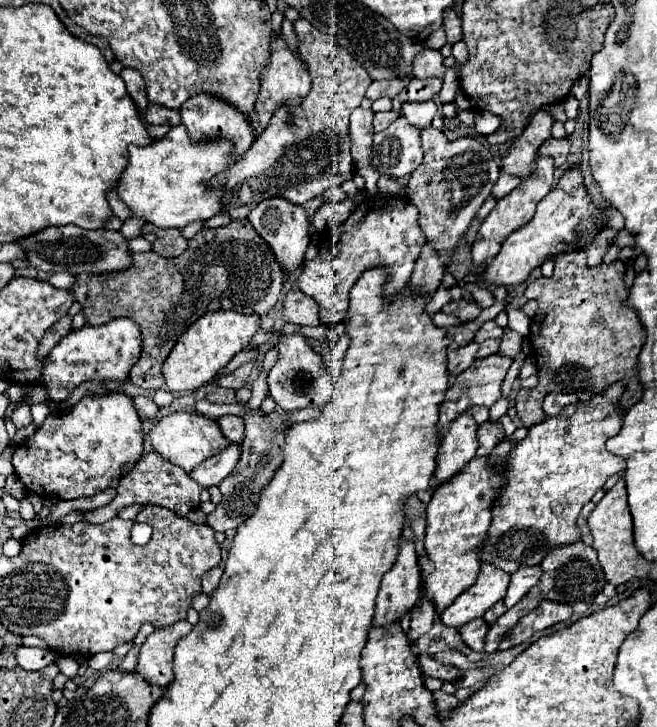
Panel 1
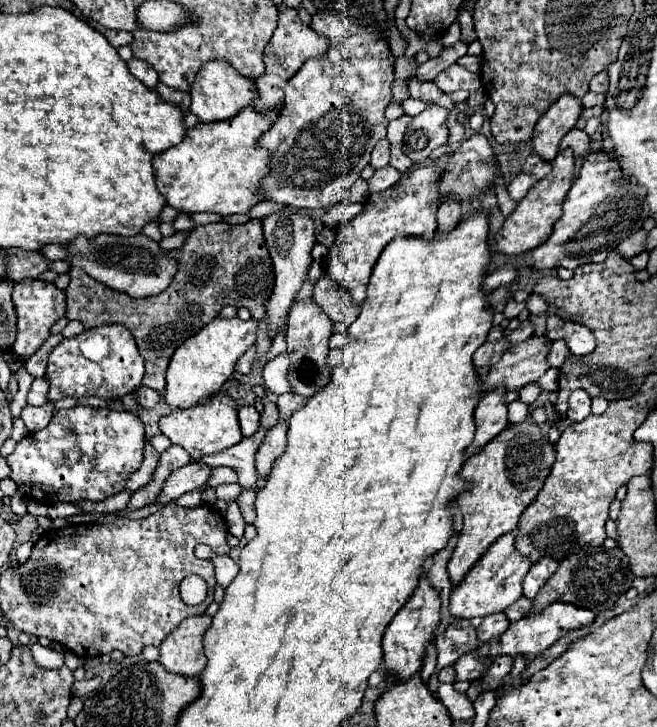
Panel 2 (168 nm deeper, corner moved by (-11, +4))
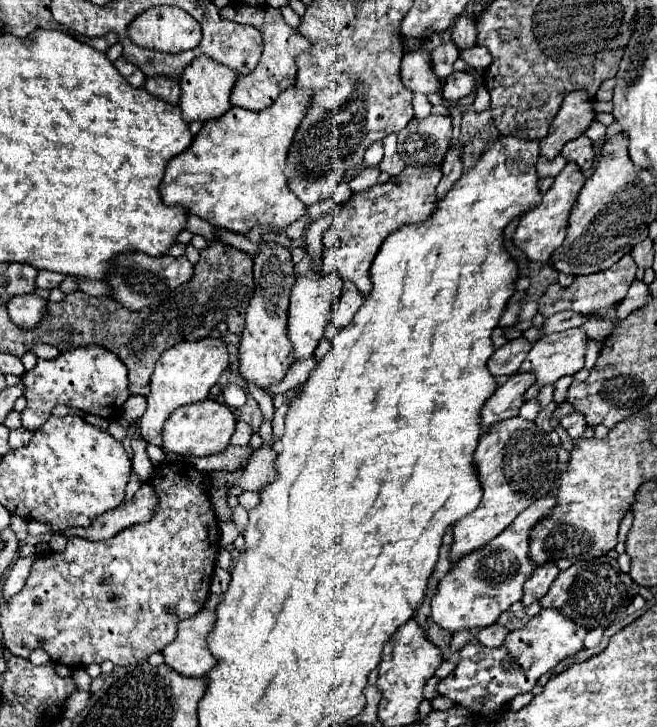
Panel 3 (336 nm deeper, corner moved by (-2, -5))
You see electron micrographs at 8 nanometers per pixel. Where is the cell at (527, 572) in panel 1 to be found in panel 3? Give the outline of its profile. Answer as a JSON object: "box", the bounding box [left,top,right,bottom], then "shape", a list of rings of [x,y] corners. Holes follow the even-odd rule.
{"box":[522,563,558,605],"shape":[[[546,563],[546,565],[540,565],[534,569],[532,577],[524,583],[524,597],[522,597],[522,603],[524,605],[530,605],[534,601],[538,601],[540,597],[544,597],[552,585],[552,581],[556,579],[558,575],[558,567],[552,565],[552,563]]]}

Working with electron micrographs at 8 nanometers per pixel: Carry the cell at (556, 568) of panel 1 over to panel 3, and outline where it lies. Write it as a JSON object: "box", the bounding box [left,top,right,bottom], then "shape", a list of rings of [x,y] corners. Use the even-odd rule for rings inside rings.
{"box":[540,555,636,629],"shape":[[[602,555],[590,561],[576,561],[566,571],[560,571],[550,591],[540,599],[540,605],[554,607],[574,623],[586,629],[594,629],[608,627],[610,623],[620,619],[620,615],[626,611],[634,595],[636,595],[634,581],[620,571],[616,559]]]}

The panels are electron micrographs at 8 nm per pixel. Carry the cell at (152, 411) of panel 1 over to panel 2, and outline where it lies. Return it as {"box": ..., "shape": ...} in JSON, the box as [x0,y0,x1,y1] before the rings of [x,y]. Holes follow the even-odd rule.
{"box":[133,386,161,408],"shape":[[[139,386],[139,388],[133,392],[133,396],[135,396],[137,404],[143,406],[143,408],[155,406],[155,404],[159,402],[159,398],[161,398],[159,392],[155,392],[155,390],[151,390],[151,388],[145,388],[145,386]]]}

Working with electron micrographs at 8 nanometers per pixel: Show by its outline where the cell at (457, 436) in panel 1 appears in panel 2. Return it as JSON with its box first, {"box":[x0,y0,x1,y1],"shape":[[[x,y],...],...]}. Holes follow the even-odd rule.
{"box":[467,388,509,456],"shape":[[[495,388],[483,394],[477,410],[475,410],[475,424],[477,424],[477,432],[475,432],[475,440],[473,444],[467,448],[467,456],[479,452],[479,448],[483,448],[489,440],[493,440],[501,430],[507,428],[509,420],[507,420],[507,400],[505,400],[507,390],[505,388]]]}

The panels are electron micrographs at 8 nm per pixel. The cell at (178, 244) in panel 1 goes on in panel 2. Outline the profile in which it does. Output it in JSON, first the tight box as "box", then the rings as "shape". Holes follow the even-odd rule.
{"box":[191,212,227,224],"shape":[[[205,212],[205,214],[191,214],[191,218],[197,222],[197,224],[213,224],[213,222],[227,222],[225,216],[221,214],[211,214],[211,212]]]}

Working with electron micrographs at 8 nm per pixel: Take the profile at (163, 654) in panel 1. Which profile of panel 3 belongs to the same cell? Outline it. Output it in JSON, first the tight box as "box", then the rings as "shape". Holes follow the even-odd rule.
{"box":[164,609,216,677],"shape":[[[202,609],[190,619],[178,623],[176,639],[164,647],[164,663],[184,677],[204,677],[216,659],[212,657],[206,637],[214,627],[214,613]]]}

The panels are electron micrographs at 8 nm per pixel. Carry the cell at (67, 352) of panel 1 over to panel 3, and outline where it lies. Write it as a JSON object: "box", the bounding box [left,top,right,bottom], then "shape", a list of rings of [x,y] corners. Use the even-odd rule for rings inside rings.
{"box":[22,345,130,429],"shape":[[[84,345],[60,353],[56,359],[38,359],[32,371],[22,375],[26,385],[26,409],[22,411],[22,425],[26,429],[40,429],[56,405],[68,405],[84,413],[94,413],[104,419],[116,419],[122,413],[124,401],[130,397],[128,369],[116,353],[100,345]]]}

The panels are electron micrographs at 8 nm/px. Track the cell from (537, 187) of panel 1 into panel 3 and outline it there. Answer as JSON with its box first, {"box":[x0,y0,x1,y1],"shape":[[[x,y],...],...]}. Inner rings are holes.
{"box":[512,161,584,263],"shape":[[[568,161],[566,167],[554,177],[552,187],[542,195],[542,201],[530,209],[528,213],[524,213],[520,217],[520,223],[512,235],[514,245],[530,259],[530,261],[542,261],[546,263],[552,255],[552,251],[562,245],[564,235],[566,235],[566,221],[568,221],[568,213],[576,201],[578,191],[584,185],[584,175],[580,173],[578,165],[574,161]]]}

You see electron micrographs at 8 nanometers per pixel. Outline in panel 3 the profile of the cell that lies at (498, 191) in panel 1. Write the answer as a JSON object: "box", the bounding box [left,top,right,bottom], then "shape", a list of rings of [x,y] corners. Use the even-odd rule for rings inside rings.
{"box":[536,155,566,179],"shape":[[[558,155],[556,159],[548,161],[544,157],[538,157],[538,163],[536,163],[536,171],[538,171],[538,177],[544,179],[544,177],[554,177],[558,175],[566,165],[566,159],[562,155]]]}

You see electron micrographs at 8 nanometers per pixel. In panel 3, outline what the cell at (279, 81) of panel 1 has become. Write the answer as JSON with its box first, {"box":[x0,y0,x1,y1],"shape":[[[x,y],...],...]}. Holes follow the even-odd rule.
{"box":[222,5,312,111],"shape":[[[226,5],[222,9],[222,17],[230,19],[230,21],[240,21],[240,23],[248,23],[254,25],[262,37],[264,37],[264,49],[262,49],[262,57],[260,63],[256,65],[256,69],[246,75],[240,77],[232,89],[232,105],[248,109],[248,111],[262,111],[266,109],[284,89],[288,89],[294,81],[296,81],[296,57],[304,51],[312,49],[312,43],[302,37],[296,29],[288,27],[280,9],[274,7],[248,7],[248,5]]]}

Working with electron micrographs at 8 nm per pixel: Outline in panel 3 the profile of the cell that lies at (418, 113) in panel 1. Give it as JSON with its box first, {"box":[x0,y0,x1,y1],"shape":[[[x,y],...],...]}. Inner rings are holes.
{"box":[400,51,440,93],"shape":[[[416,51],[402,59],[400,69],[402,83],[412,93],[436,93],[440,87],[440,81],[430,73],[430,53],[428,51]]]}

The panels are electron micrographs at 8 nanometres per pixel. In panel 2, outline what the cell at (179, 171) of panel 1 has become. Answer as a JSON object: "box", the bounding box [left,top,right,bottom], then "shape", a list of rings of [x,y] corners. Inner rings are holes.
{"box":[153,108,281,216],"shape":[[[245,108],[231,120],[219,124],[199,122],[187,130],[185,140],[177,146],[157,154],[153,168],[157,172],[157,188],[167,198],[167,204],[183,210],[185,214],[215,212],[221,216],[247,214],[251,206],[263,198],[257,196],[259,182],[269,174],[271,152],[259,146],[259,138],[279,118],[281,108],[275,108],[271,116],[255,108]]]}

